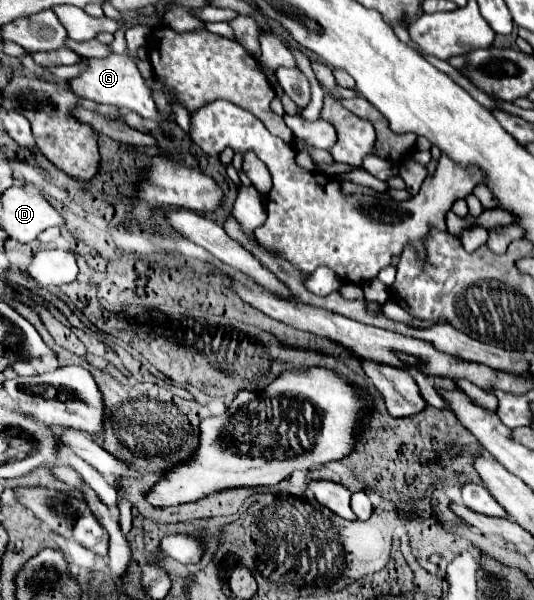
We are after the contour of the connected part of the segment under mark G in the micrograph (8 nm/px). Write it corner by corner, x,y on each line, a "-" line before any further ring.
110,54
108,58
86,58
86,70
82,70
76,78
68,80
68,88
82,100
90,100
96,104
112,104
120,110
132,110
142,118
158,118
156,104
152,100
152,92
144,78
140,76
136,64
128,56

